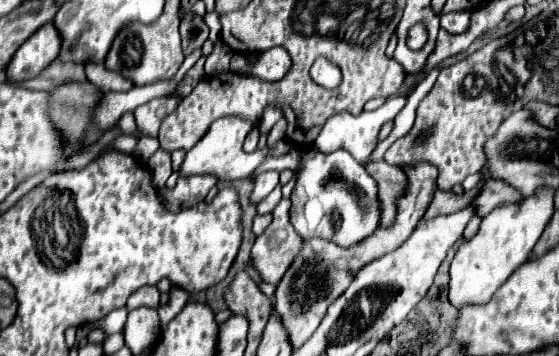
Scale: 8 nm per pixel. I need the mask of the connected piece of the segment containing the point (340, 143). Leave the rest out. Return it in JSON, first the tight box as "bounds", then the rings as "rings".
{"bounds":[316,96,408,164],"rings":[[[390,96],[378,110],[374,112],[360,112],[360,114],[348,114],[348,112],[340,112],[340,114],[334,114],[332,118],[328,118],[328,122],[322,126],[318,138],[316,138],[316,146],[324,152],[330,152],[330,150],[336,150],[336,148],[346,148],[354,158],[356,162],[360,164],[366,164],[372,150],[376,148],[376,142],[378,142],[378,132],[380,128],[394,120],[396,114],[406,106],[408,98],[406,96]]]}

